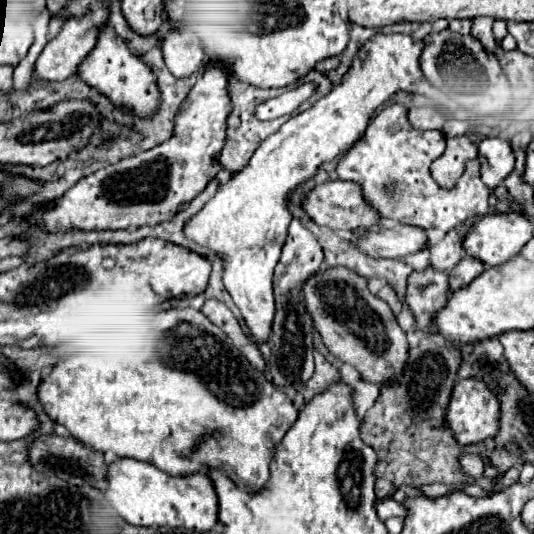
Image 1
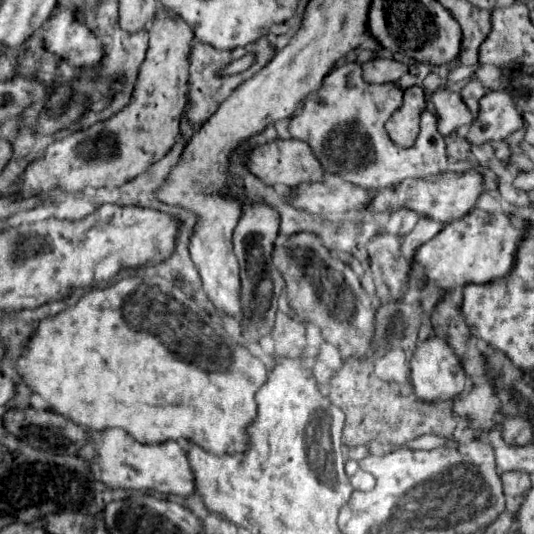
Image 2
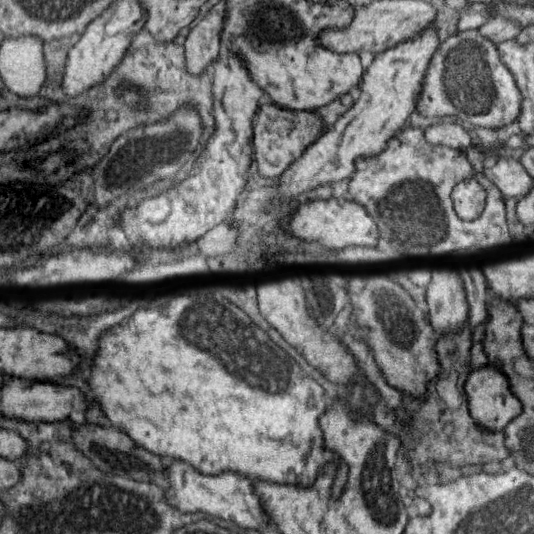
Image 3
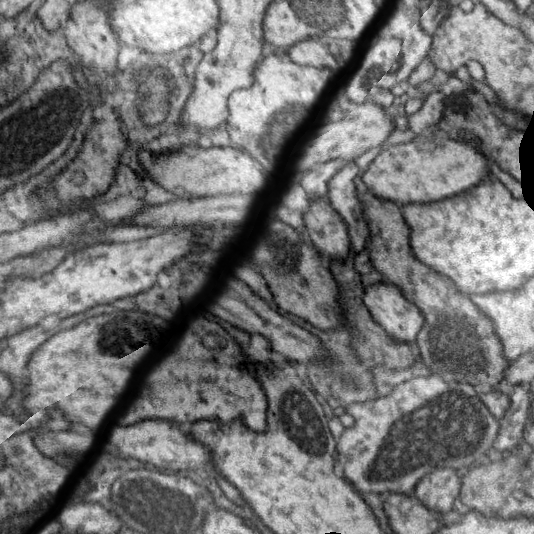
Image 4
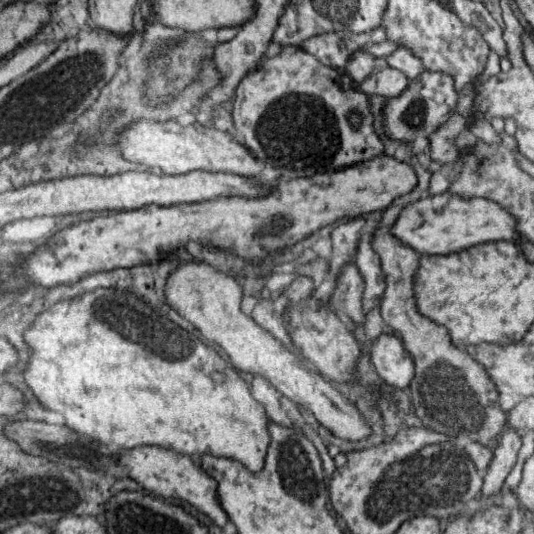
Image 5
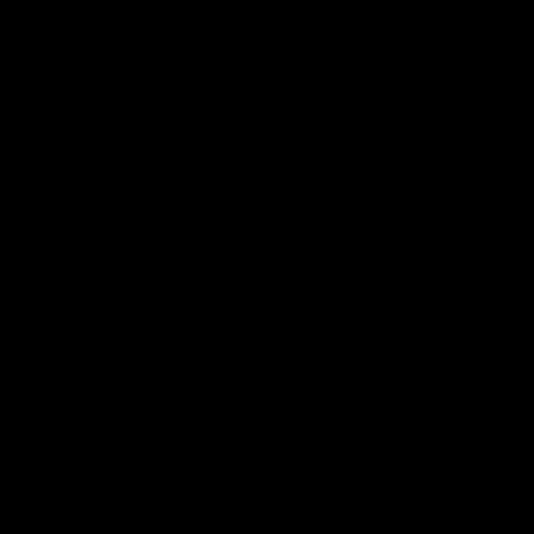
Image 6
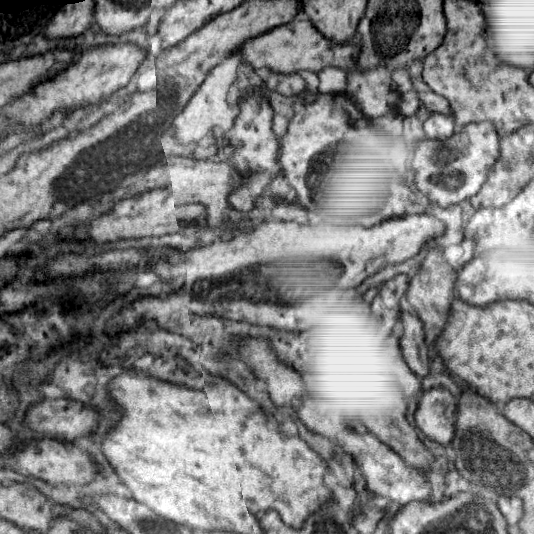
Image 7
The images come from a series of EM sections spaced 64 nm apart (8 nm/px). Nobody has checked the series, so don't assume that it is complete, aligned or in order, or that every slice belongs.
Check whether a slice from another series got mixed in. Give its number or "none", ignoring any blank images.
none

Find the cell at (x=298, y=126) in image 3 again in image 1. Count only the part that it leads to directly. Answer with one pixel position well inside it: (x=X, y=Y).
(x=244, y=133)

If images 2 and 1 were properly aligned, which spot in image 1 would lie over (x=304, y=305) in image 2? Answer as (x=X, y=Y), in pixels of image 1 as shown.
(x=341, y=346)

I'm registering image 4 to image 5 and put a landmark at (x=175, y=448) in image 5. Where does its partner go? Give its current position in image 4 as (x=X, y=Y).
(x=177, y=420)

